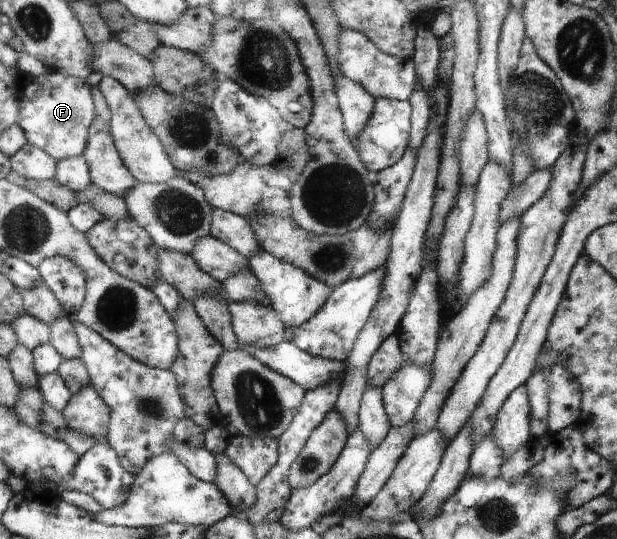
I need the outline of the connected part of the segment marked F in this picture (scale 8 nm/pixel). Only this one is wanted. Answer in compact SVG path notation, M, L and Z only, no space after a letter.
M51 71L35 77L27 86L25 98L19 125L28 134L30 143L46 150L59 161L86 154L90 126L96 120L92 86L86 80Z

